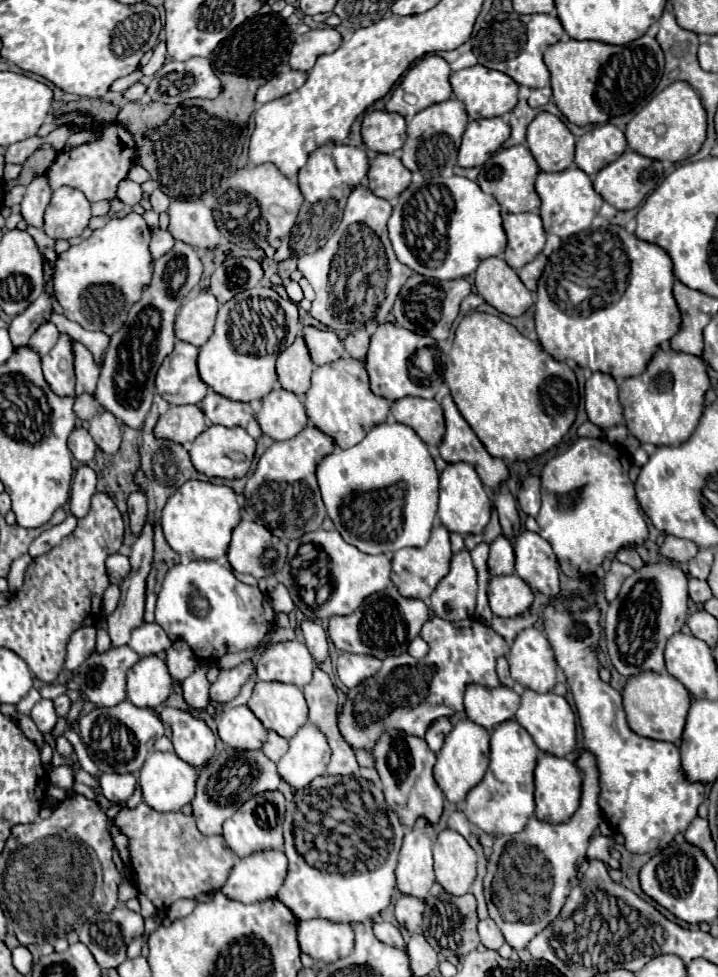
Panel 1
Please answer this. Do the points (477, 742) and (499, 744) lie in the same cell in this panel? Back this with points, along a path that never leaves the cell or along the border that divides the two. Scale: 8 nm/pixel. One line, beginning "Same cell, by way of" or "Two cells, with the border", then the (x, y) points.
Two cells, with the border (460, 808), (464, 804), (466, 795), (482, 781), (488, 770), (490, 733)

